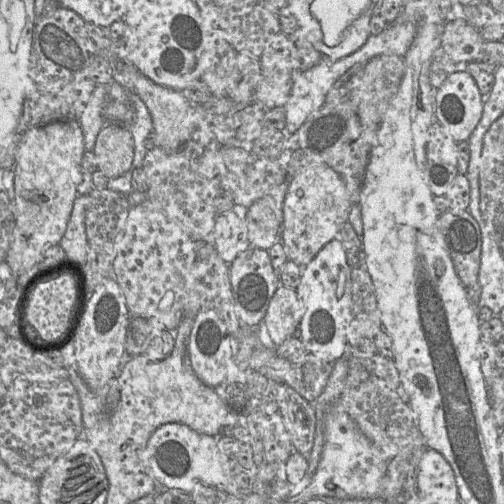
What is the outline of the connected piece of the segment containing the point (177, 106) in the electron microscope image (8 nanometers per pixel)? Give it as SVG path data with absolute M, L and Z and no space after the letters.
M144 75L137 78L133 92L141 98L150 112L153 132L158 137L158 146L165 151L177 151L196 128L196 105L192 104L182 91L156 84Z

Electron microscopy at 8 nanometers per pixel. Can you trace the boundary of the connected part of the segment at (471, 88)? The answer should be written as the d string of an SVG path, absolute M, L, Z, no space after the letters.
M466 70L448 74L436 90L434 119L454 141L468 141L481 119L483 108L484 98Z

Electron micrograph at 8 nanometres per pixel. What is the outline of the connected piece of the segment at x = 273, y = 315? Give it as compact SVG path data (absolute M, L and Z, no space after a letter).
M280 284L264 316L269 336L276 347L293 336L299 328L303 313L303 302L296 289Z

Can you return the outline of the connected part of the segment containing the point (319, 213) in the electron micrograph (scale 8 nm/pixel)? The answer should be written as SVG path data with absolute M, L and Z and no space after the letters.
M318 164L301 169L293 178L283 205L281 242L288 259L306 266L326 243L338 237L352 205L344 181L331 167Z

